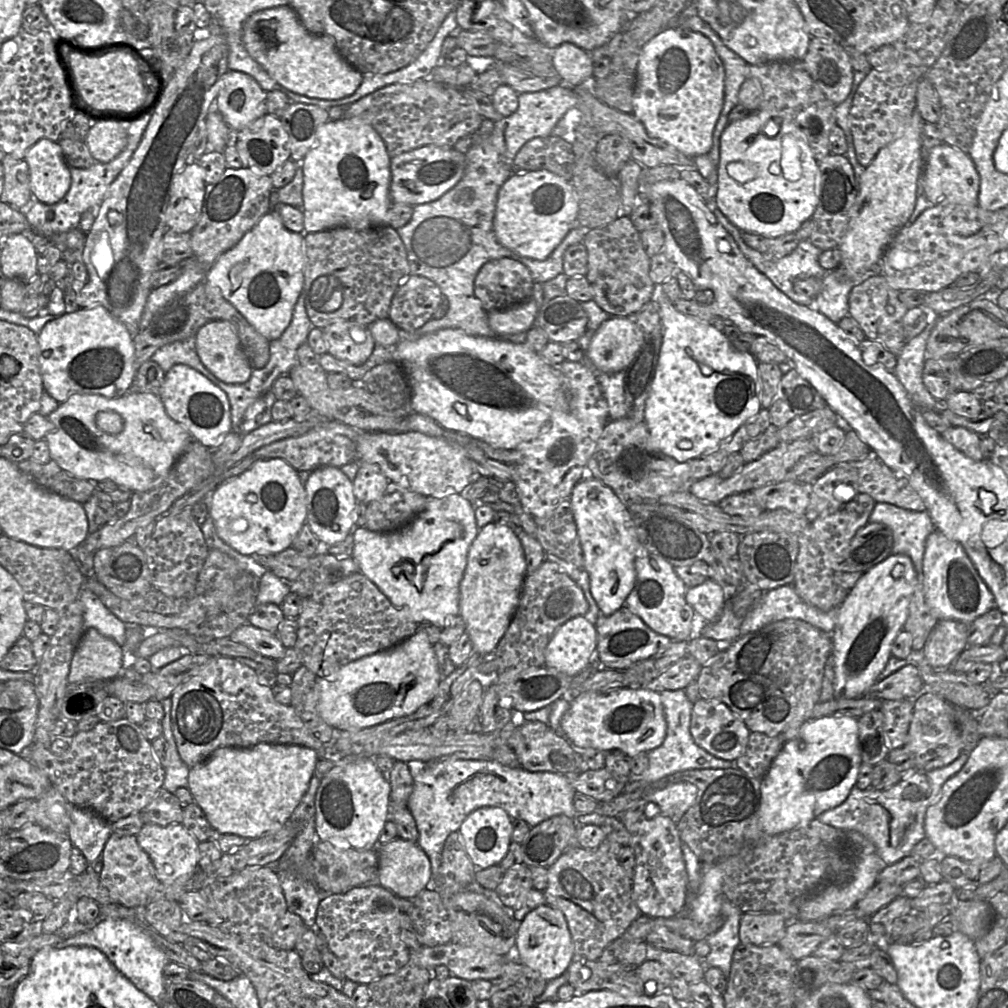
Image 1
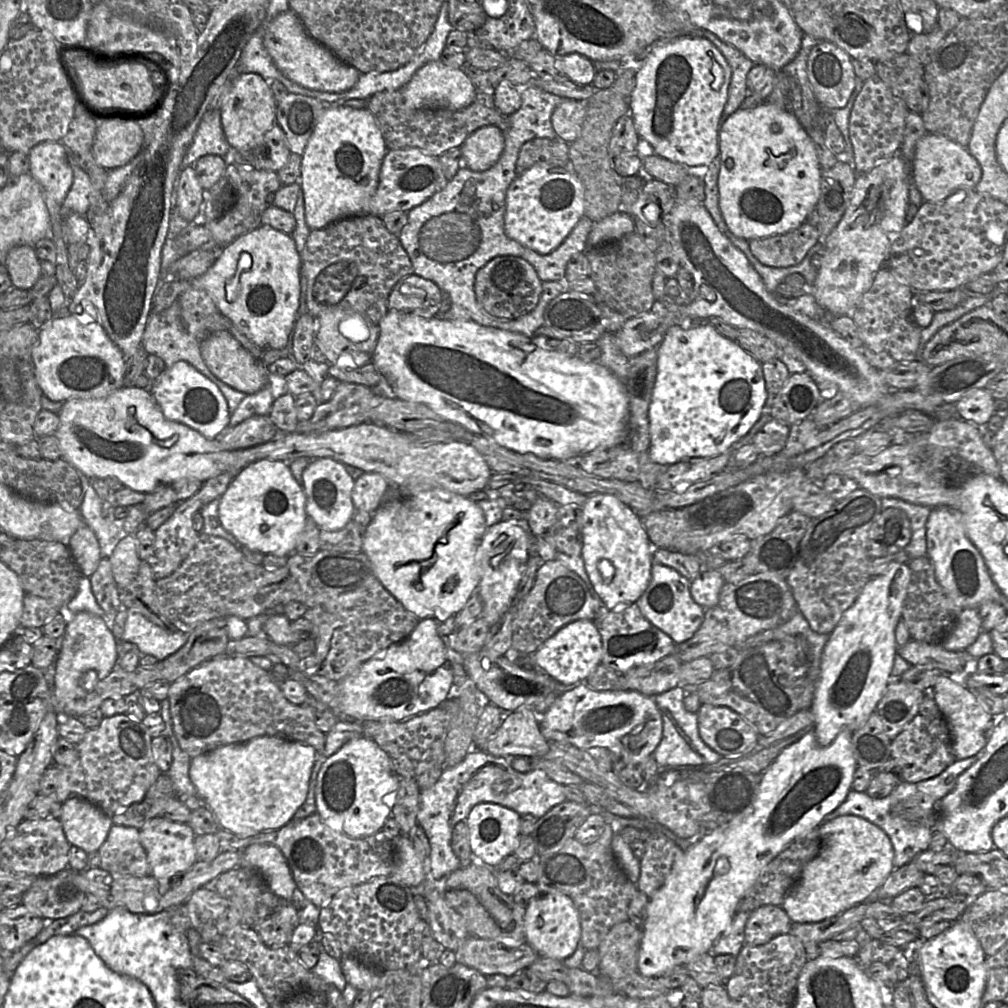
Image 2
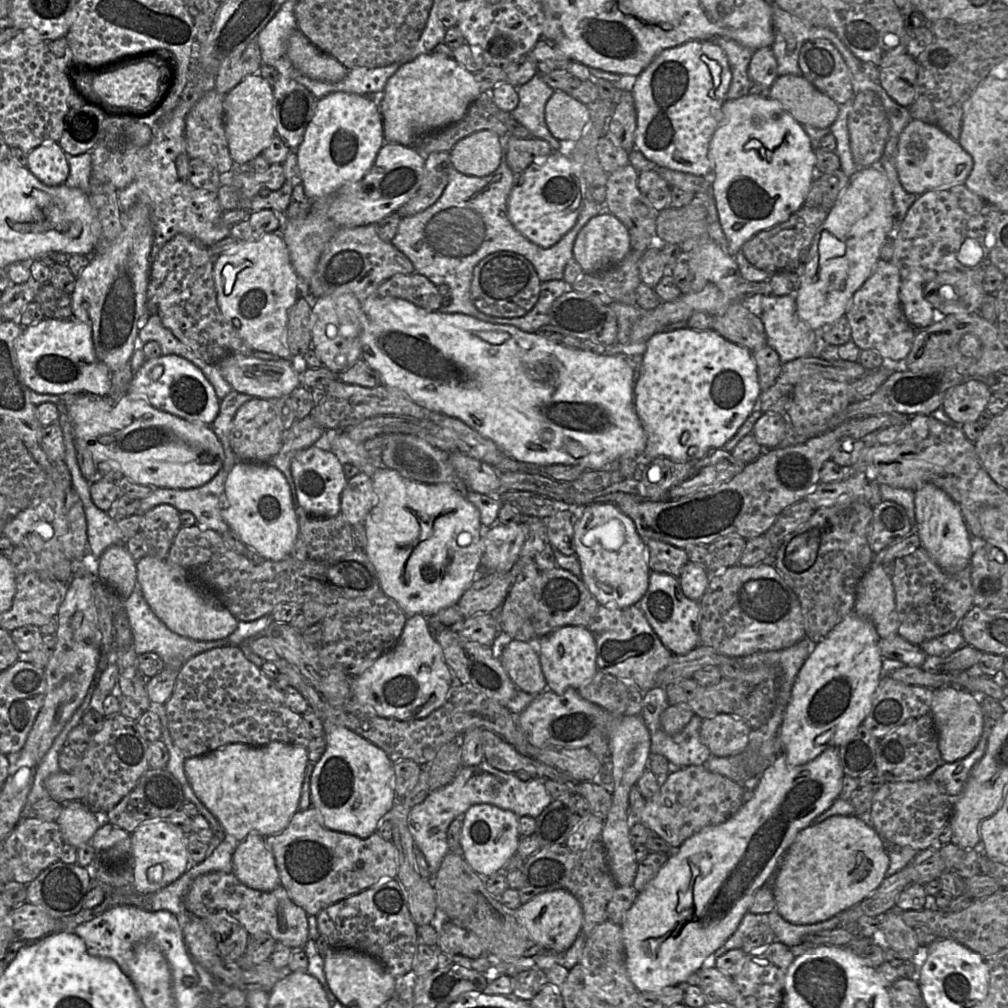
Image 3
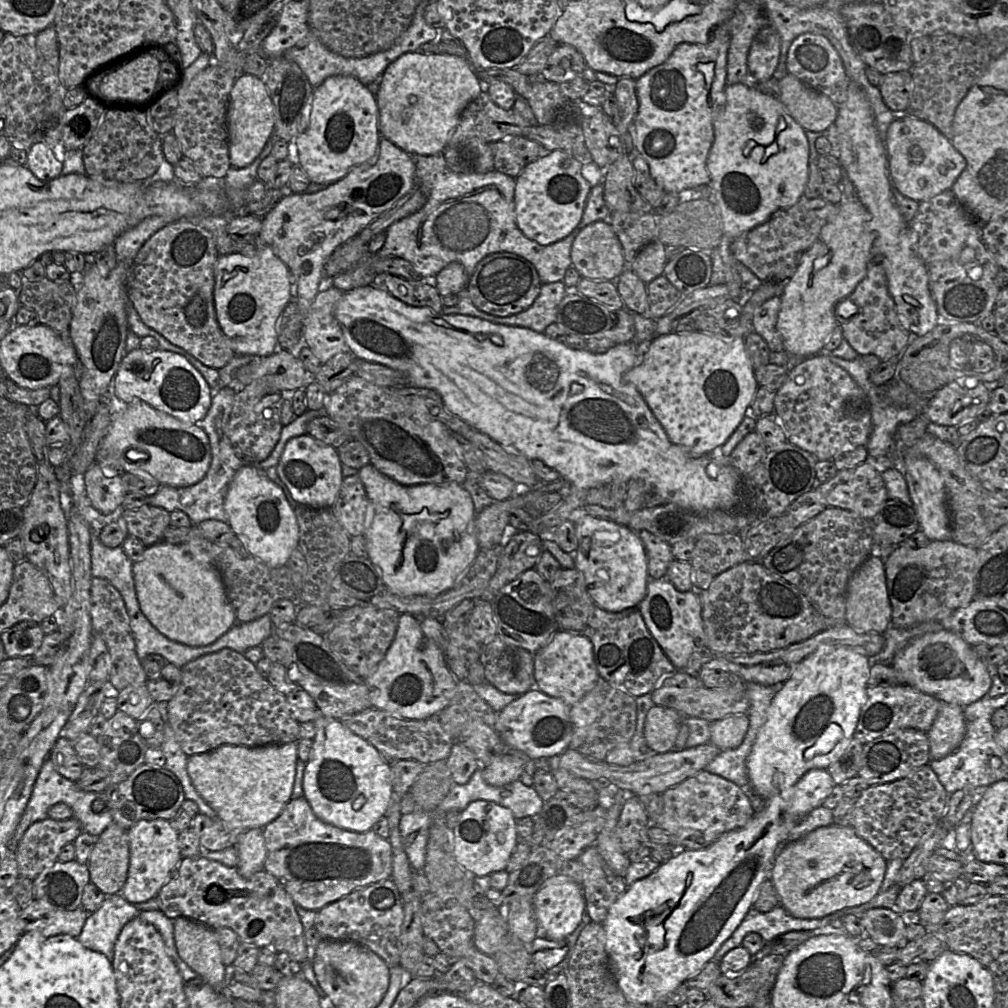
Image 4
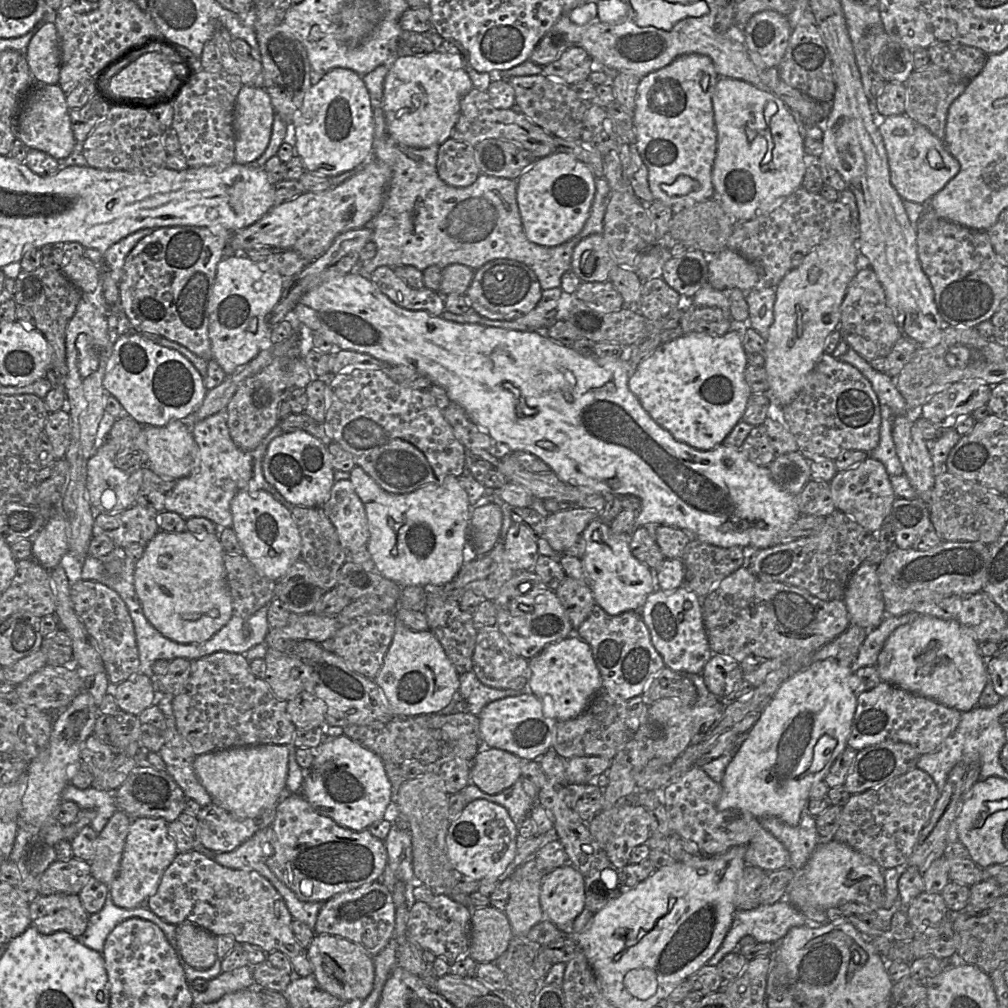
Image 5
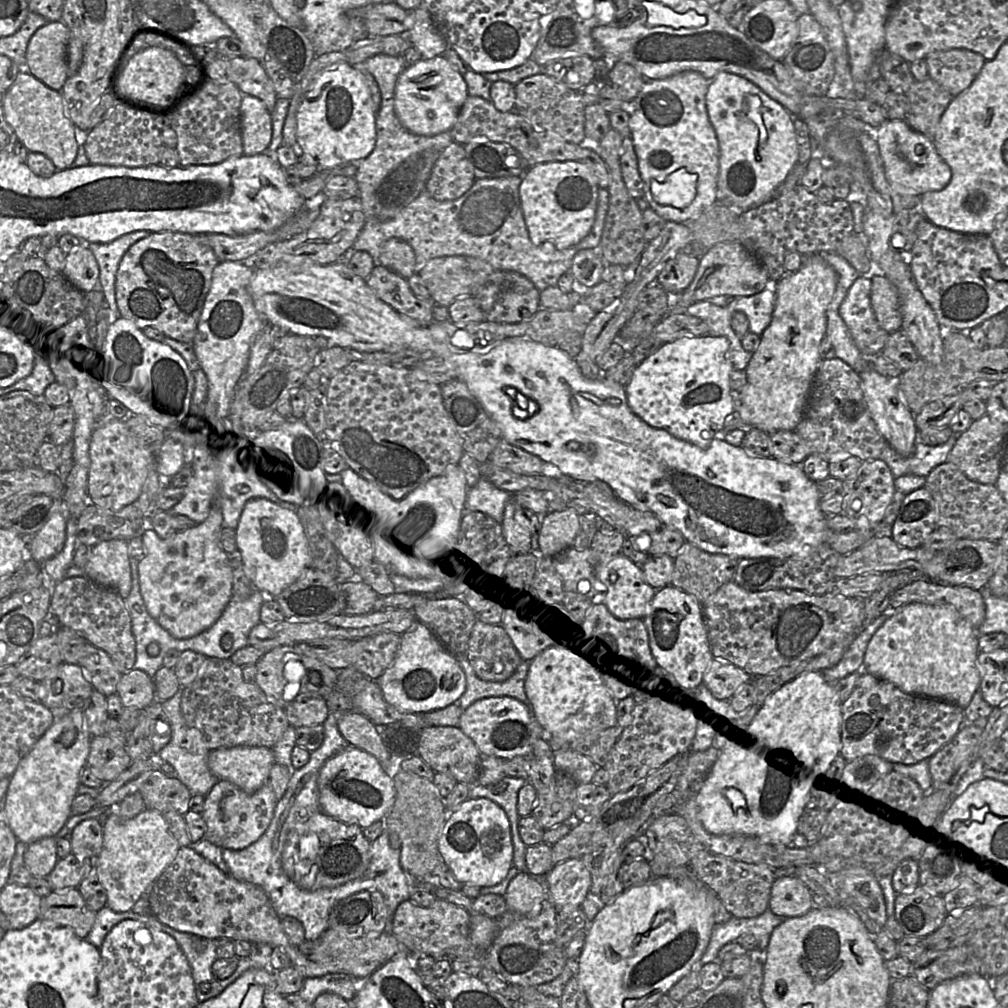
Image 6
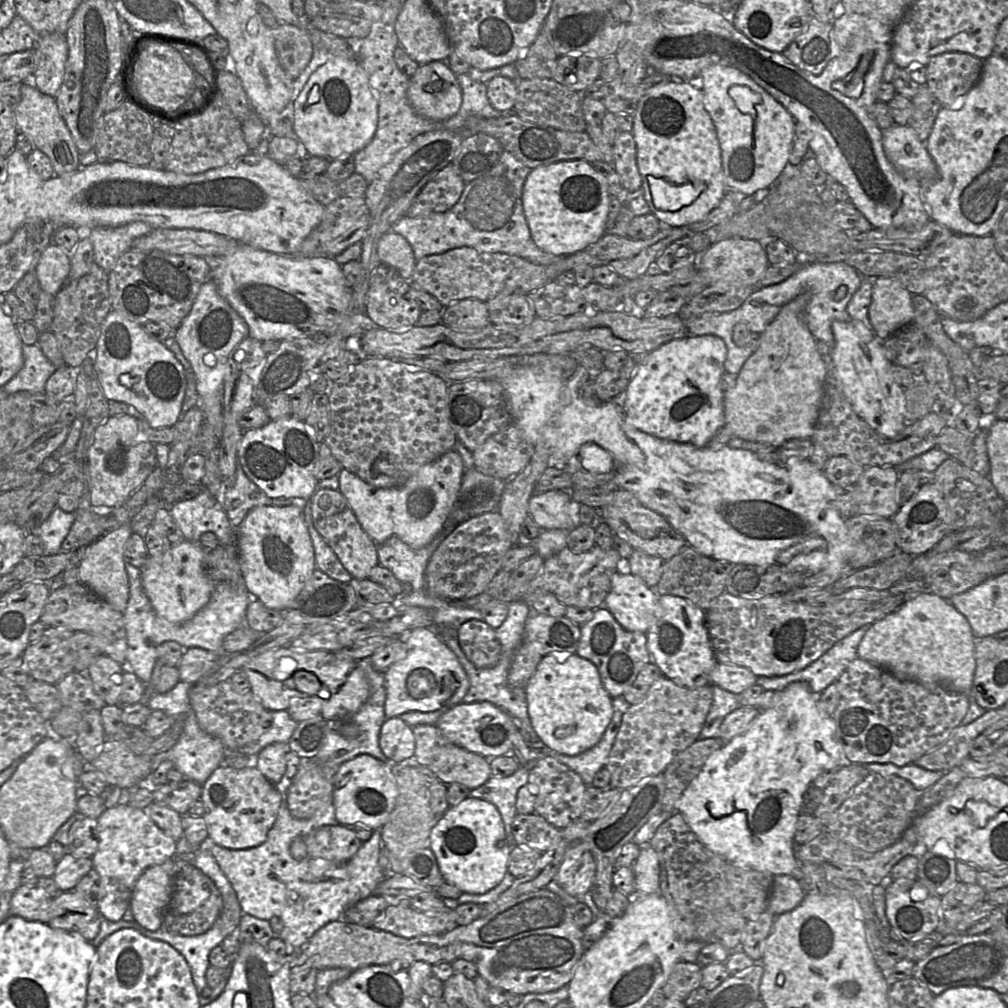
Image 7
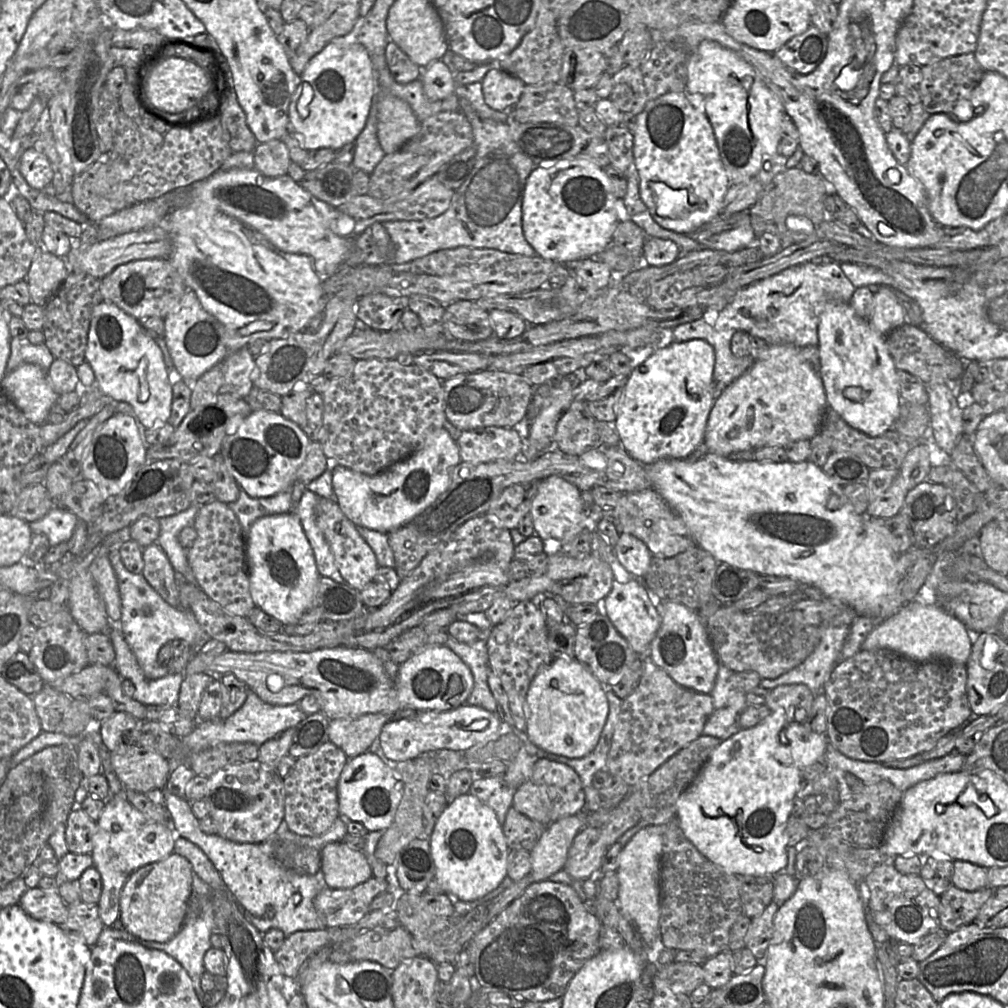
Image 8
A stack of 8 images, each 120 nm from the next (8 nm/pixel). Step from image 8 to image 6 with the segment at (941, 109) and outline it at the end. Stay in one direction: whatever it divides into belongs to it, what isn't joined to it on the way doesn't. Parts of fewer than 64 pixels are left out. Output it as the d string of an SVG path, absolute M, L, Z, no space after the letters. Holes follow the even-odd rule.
M964 48L933 51L925 59L928 77L953 97L970 87L986 62L982 55Z

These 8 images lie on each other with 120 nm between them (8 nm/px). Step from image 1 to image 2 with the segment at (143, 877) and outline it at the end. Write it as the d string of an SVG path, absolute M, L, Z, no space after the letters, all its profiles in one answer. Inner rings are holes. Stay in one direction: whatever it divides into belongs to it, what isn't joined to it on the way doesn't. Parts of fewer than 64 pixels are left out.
M112 825L97 853L99 868L112 875L137 878L150 876L150 866L139 841L138 829Z

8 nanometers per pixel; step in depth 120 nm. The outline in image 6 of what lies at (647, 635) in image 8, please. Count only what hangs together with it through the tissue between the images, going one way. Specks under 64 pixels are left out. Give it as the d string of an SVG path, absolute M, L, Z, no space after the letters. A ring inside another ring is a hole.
M619 553L609 561L598 565L596 578L603 587L601 603L614 617L620 620L644 618L656 590L646 582L641 566Z

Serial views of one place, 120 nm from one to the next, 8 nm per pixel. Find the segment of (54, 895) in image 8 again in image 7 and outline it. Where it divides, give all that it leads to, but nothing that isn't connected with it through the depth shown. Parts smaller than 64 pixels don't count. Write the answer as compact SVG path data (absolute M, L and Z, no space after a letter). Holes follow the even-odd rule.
M21 885L11 898L10 913L29 921L48 924L51 919L53 898L37 886Z

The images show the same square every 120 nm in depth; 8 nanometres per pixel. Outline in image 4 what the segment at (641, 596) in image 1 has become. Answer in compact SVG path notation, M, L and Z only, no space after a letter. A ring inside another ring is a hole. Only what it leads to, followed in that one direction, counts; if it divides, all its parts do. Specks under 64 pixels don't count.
M665 577L650 579L647 594L638 606L644 622L676 670L684 670L694 653L708 650L702 606L696 590L680 592Z

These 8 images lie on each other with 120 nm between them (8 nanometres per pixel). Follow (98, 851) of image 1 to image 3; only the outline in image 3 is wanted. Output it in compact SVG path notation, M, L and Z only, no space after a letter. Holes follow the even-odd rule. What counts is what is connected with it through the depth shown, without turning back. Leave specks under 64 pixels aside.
M80 800L64 803L62 813L56 822L60 827L64 843L76 848L90 843L102 824L100 815L94 813Z

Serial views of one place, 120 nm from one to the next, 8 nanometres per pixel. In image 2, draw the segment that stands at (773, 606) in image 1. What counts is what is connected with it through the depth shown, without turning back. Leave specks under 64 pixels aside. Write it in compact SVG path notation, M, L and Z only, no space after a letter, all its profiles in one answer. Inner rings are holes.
M891 562L882 574L872 577L866 583L858 598L843 613L829 635L813 631L806 618L797 611L783 624L751 636L735 646L739 654L787 636L801 636L807 641L809 667L812 656L817 656L820 667L810 707L815 718L813 731L820 746L831 744L843 730L854 732L861 728L882 698L898 649L895 628L902 617L910 579L911 571L906 562Z

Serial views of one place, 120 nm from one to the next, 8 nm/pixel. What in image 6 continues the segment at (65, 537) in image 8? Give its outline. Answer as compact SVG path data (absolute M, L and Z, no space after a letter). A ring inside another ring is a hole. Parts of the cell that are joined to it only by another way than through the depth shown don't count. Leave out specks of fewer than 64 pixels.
M68 518L66 524L66 540L62 551L42 563L42 570L47 575L47 578L53 581L53 585L65 578L66 571L72 565L74 552L78 547L76 522L77 519Z

